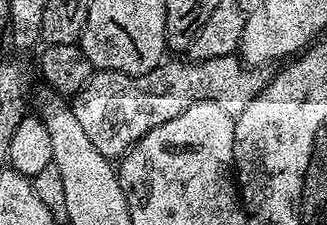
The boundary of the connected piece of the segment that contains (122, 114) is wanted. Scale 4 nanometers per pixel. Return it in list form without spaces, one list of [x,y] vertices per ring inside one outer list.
[[[235,54],[199,61],[183,61],[184,63],[168,62],[161,62],[160,66],[154,70],[141,75],[93,70],[88,76],[87,83],[71,96],[70,106],[74,117],[78,117],[82,130],[86,132],[86,137],[90,137],[91,143],[97,147],[98,153],[102,153],[102,157],[113,161],[119,160],[139,139],[146,137],[150,129],[170,121],[170,117],[178,117],[182,109],[198,101],[214,101],[222,105],[222,109],[226,109],[226,113],[230,113],[233,117],[240,115],[242,109],[246,109],[246,105],[250,105],[250,101],[254,101],[254,97],[264,90],[266,82],[263,70],[245,65]]]

